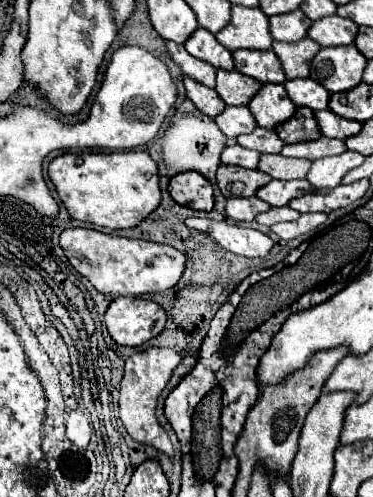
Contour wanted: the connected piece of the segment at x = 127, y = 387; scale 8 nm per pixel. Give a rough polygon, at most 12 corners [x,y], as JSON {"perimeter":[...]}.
{"perimeter":[[147,348],[125,362],[121,422],[135,442],[173,454],[157,398],[183,356]]}

